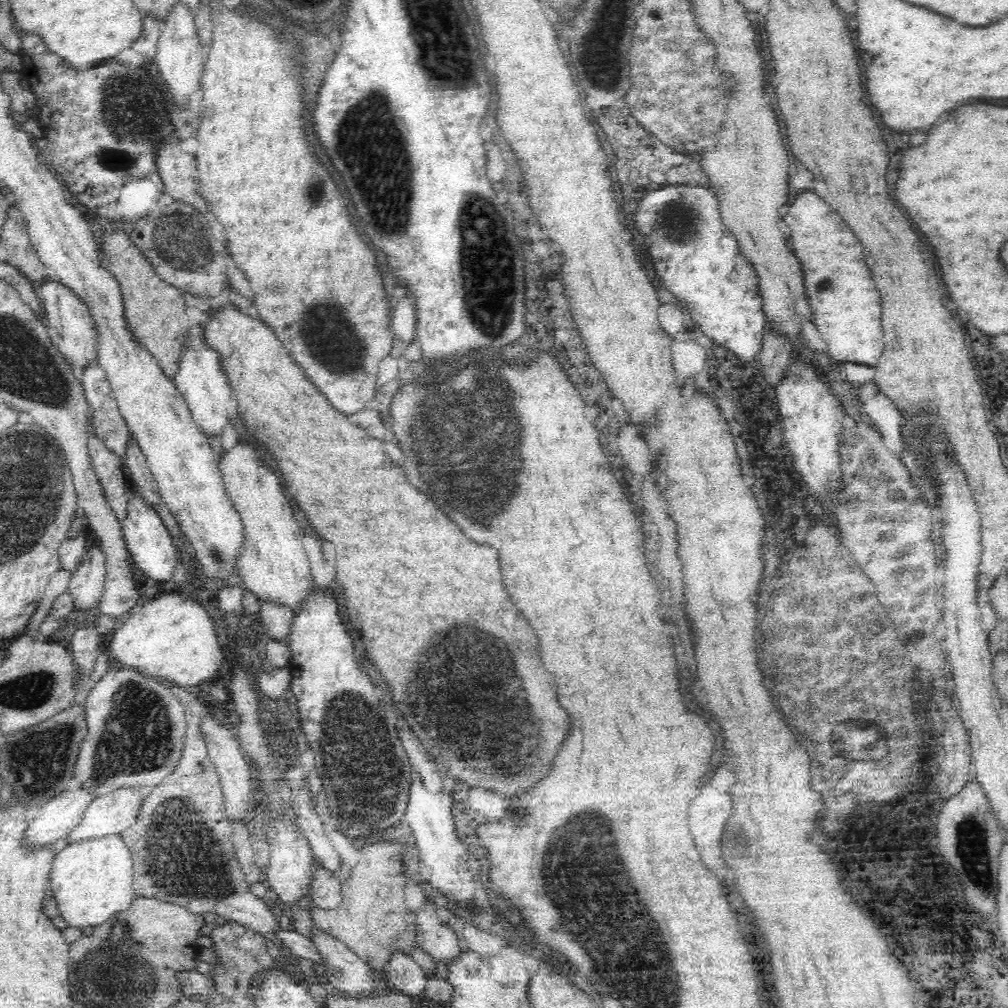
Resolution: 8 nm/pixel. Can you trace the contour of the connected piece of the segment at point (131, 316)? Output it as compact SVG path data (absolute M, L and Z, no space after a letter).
M114 230L114 234L102 236L100 253L105 268L115 275L120 284L124 301L124 317L128 321L128 327L134 333L134 339L153 354L153 358L158 361L165 375L173 380L180 350L184 346L189 328L183 292L172 284L166 283L159 276L146 257L146 253L134 245L133 240L124 230Z

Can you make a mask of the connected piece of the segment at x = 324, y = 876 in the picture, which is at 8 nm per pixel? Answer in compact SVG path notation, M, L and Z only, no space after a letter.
M318 866L313 868L312 878L310 889L314 906L326 910L338 908L342 902L342 884L338 881L338 876Z

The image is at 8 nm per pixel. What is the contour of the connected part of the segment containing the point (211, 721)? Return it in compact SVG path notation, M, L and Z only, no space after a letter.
M207 706L200 716L200 733L202 733L205 742L206 753L219 776L218 784L220 784L225 798L227 818L234 819L234 821L236 819L248 820L246 810L248 810L251 800L250 788L253 780L249 773L249 761L242 752L239 741L234 739L229 728L225 726L225 720L226 718L222 718L218 714L218 708Z

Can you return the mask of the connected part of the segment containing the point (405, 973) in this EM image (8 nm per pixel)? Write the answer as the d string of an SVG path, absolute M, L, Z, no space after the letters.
M392 949L383 964L383 974L386 988L406 993L423 1002L427 974L408 953Z

